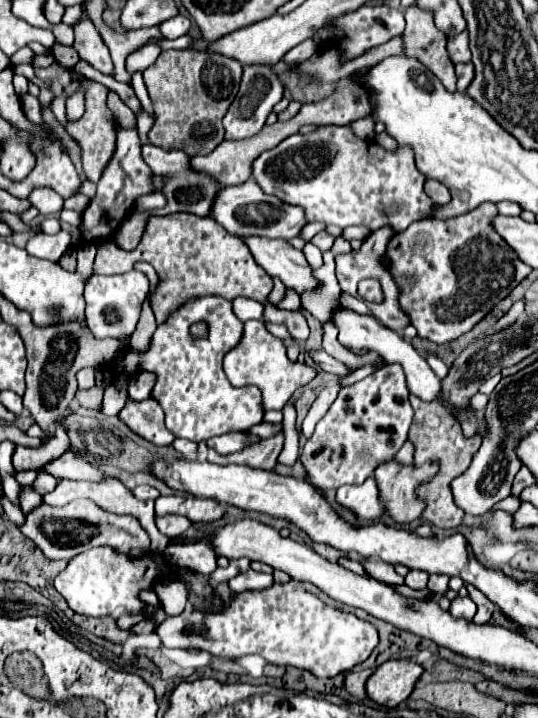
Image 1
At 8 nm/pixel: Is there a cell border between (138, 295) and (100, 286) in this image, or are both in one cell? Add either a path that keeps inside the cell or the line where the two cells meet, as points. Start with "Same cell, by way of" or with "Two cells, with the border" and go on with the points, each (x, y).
Same cell, by way of (118, 292)

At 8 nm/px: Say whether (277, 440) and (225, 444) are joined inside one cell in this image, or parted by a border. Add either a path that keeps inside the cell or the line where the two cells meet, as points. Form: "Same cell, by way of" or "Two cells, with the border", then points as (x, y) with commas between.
Two cells, with the border (209, 448), (214, 449), (221, 455), (228, 455), (242, 451), (246, 446), (260, 442), (260, 440)

